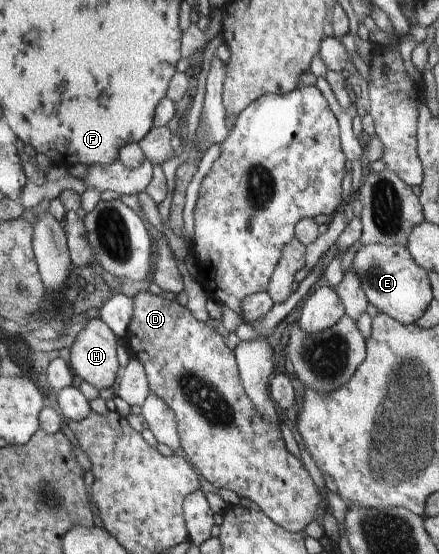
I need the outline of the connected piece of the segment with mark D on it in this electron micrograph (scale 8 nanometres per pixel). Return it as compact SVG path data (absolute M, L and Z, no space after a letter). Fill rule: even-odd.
M142 292L138 293L133 298L133 315L131 315L131 321L129 321L129 327L127 327L127 329L128 335L126 341L128 342L127 347L131 351L131 356L137 358L139 363L143 365L151 393L155 393L157 397L161 397L161 399L169 405L169 409L175 413L175 421L177 421L177 429L180 437L180 446L187 454L187 460L190 464L195 467L211 485L217 487L217 489L229 489L239 497L245 497L246 499L253 501L255 505L259 505L261 511L263 511L273 523L276 523L279 527L283 527L283 529L286 529L288 532L300 533L309 525L309 523L311 523L311 521L319 520L321 522L321 518L315 517L316 511L323 500L321 490L309 476L303 462L291 454L285 447L280 427L271 425L271 423L267 423L267 421L261 419L259 411L255 409L253 401L247 397L247 394L243 389L234 351L227 347L225 344L226 341L214 328L209 327L205 322L197 320L187 306L177 303L176 299L167 299L167 297L164 296L160 297L159 295L151 295L151 293Z

